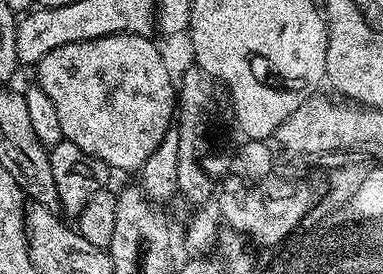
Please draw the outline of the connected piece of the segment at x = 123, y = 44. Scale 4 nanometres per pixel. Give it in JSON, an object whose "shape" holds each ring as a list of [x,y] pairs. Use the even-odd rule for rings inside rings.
{"shape":[[[109,35],[52,49],[48,57],[36,64],[36,86],[44,89],[56,105],[63,140],[80,145],[84,153],[104,161],[115,172],[141,169],[144,161],[156,151],[156,145],[172,130],[176,119],[176,79],[170,76],[170,67],[154,41],[144,35]]]}

